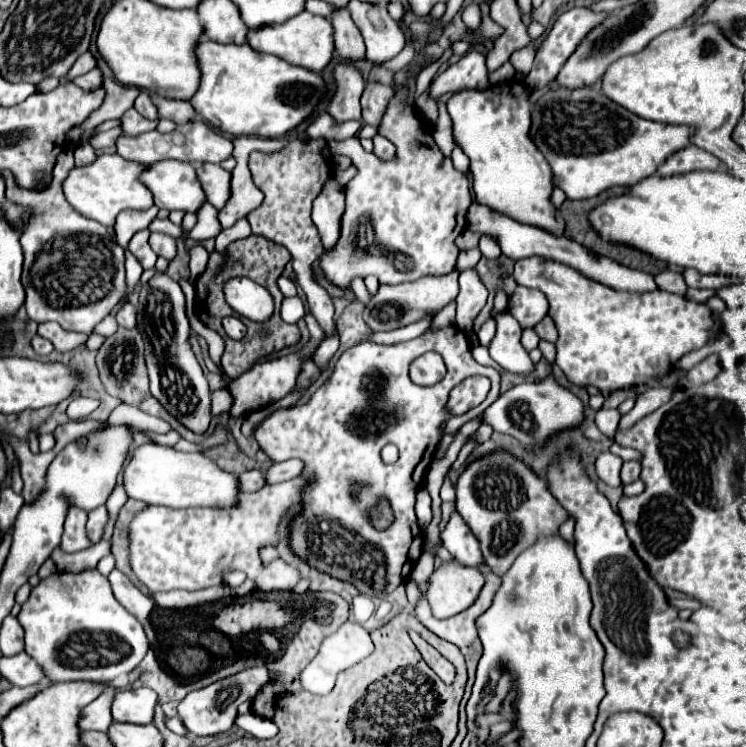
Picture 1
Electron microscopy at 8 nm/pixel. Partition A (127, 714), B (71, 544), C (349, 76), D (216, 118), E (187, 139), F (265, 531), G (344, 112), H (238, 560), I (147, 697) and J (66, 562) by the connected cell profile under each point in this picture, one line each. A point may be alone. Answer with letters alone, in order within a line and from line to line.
A I
B
C G
D
E
F H
J

